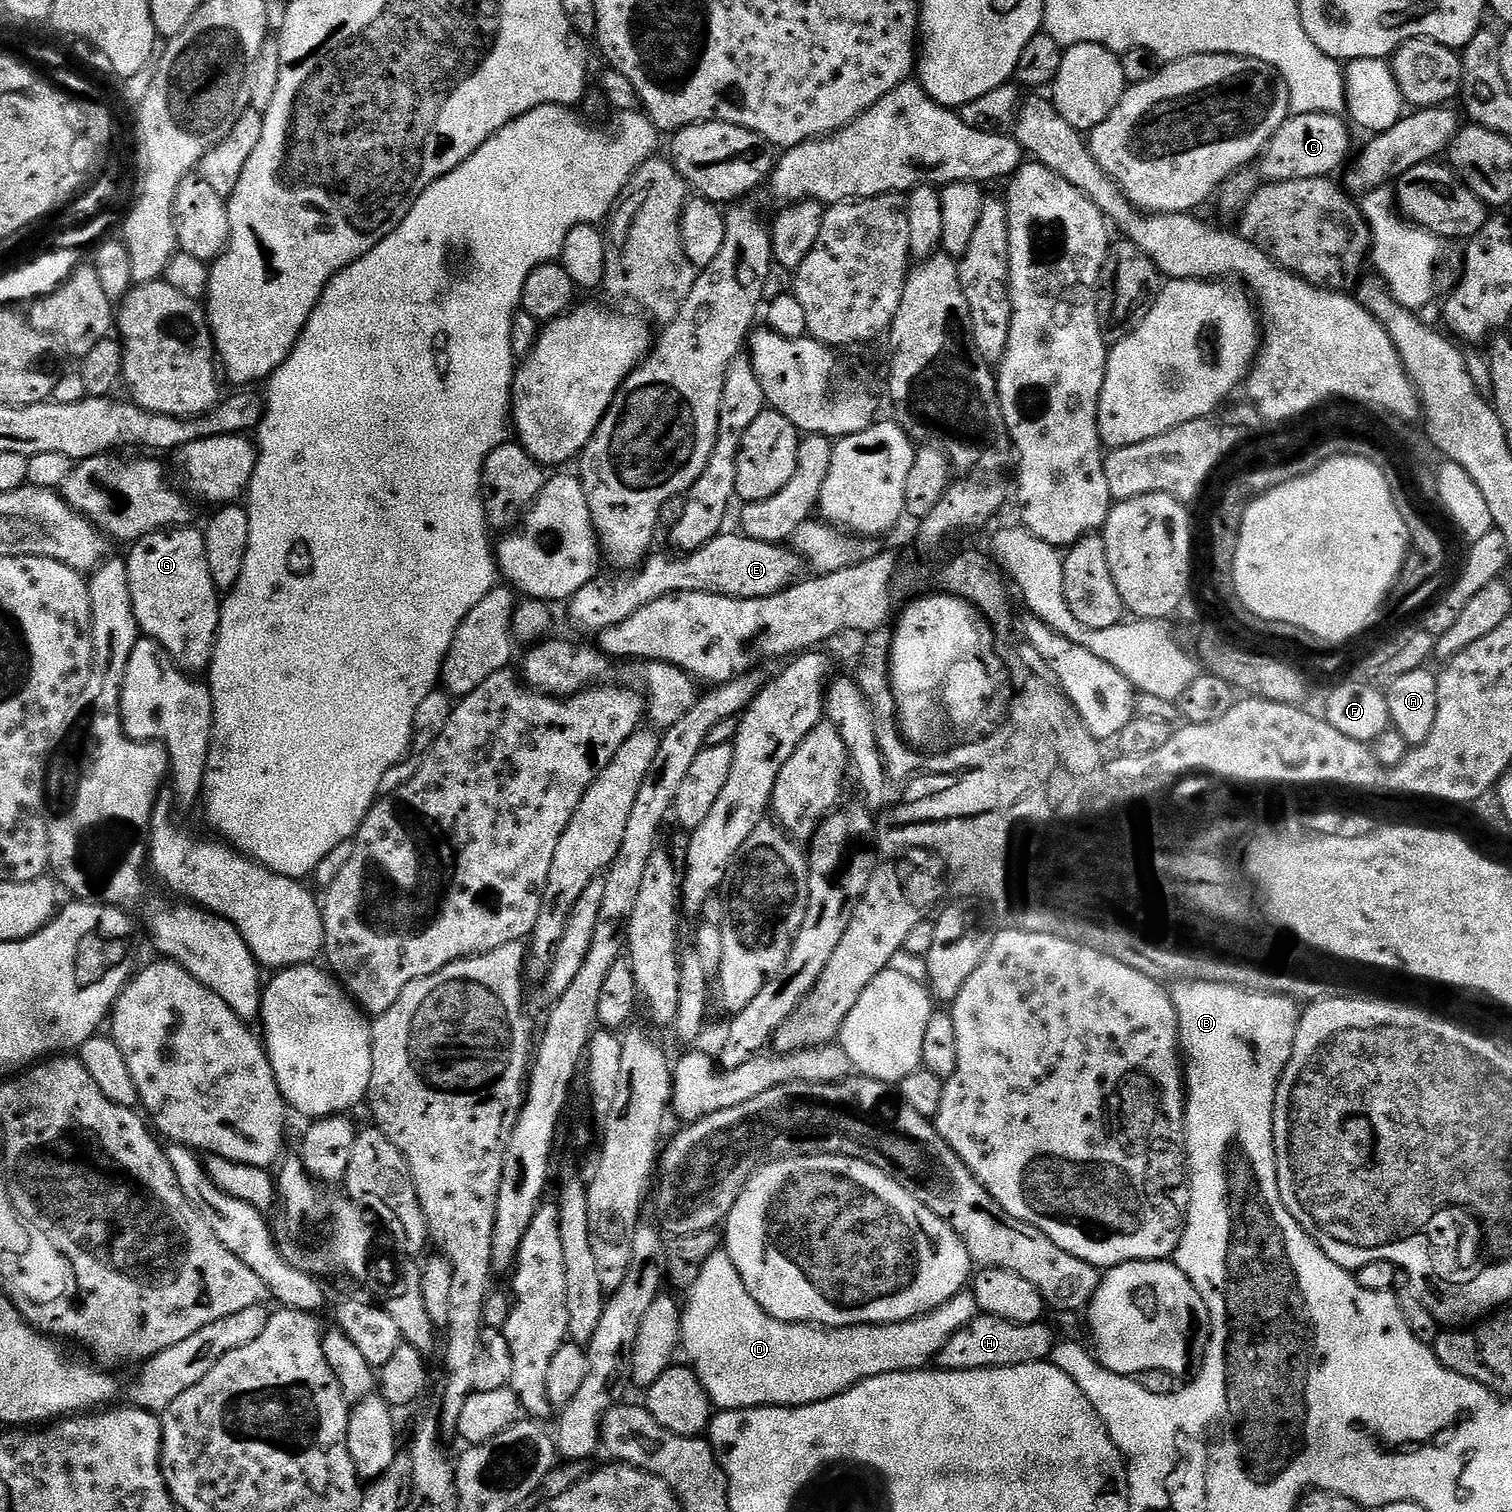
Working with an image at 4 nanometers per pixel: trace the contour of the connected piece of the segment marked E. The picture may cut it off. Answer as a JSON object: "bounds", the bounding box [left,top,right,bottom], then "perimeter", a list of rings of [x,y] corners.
{"bounds":[567,534,802,634],"perimeter":[[[718,534],[706,546],[687,554],[672,556],[649,555],[648,559],[635,569],[633,580],[620,574],[617,580],[597,578],[582,586],[567,605],[572,620],[580,628],[598,634],[618,622],[626,622],[642,606],[672,592],[709,592],[719,596],[733,596],[739,600],[766,598],[787,588],[801,575],[802,561],[791,547],[768,544],[743,534],[724,536]]]}

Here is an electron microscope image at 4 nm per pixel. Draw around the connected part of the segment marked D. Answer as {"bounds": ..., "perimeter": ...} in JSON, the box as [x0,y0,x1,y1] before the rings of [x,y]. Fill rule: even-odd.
{"bounds":[681,1250,978,1410],"perimeter":[[[724,1250],[716,1251],[709,1258],[702,1268],[702,1274],[698,1276],[698,1281],[688,1290],[687,1296],[688,1302],[687,1300],[685,1301],[681,1315],[682,1346],[692,1360],[690,1364],[693,1372],[702,1382],[703,1388],[708,1391],[709,1396],[712,1397],[713,1405],[720,1410],[731,1410],[734,1408],[801,1408],[807,1404],[834,1398],[838,1394],[850,1390],[855,1384],[861,1384],[866,1378],[874,1378],[882,1374],[890,1374],[891,1372],[918,1372],[927,1369],[935,1361],[937,1354],[946,1346],[946,1342],[950,1342],[950,1338],[954,1338],[954,1334],[958,1334],[960,1330],[965,1328],[978,1315],[976,1295],[971,1290],[965,1290],[954,1294],[954,1298],[950,1298],[942,1306],[930,1310],[925,1316],[915,1316],[913,1320],[903,1320],[897,1324],[859,1324],[853,1328],[822,1328],[815,1324],[784,1323],[766,1314],[758,1306],[758,1302],[750,1296],[744,1283],[740,1281],[740,1275],[736,1273],[733,1260],[728,1257],[727,1251]]]}

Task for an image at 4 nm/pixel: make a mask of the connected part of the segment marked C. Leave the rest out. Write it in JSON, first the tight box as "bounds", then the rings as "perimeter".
{"bounds":[1214,114,1352,213],"perimeter":[[[1292,114],[1278,126],[1270,142],[1260,151],[1252,163],[1233,172],[1220,185],[1214,196],[1215,203],[1220,203],[1224,212],[1239,213],[1244,203],[1255,194],[1262,184],[1273,184],[1283,180],[1298,178],[1331,177],[1340,167],[1345,167],[1344,159],[1352,148],[1352,136],[1348,133],[1349,125],[1340,116],[1330,114]]]}

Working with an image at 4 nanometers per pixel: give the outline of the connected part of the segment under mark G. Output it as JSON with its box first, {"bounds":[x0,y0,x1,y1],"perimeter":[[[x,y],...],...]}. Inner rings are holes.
{"bounds":[126,526,222,674],"perimeter":[[[177,526],[143,536],[126,556],[130,598],[141,633],[156,640],[179,668],[200,674],[212,663],[212,647],[220,625],[222,596],[207,566],[204,532],[196,526]]]}

